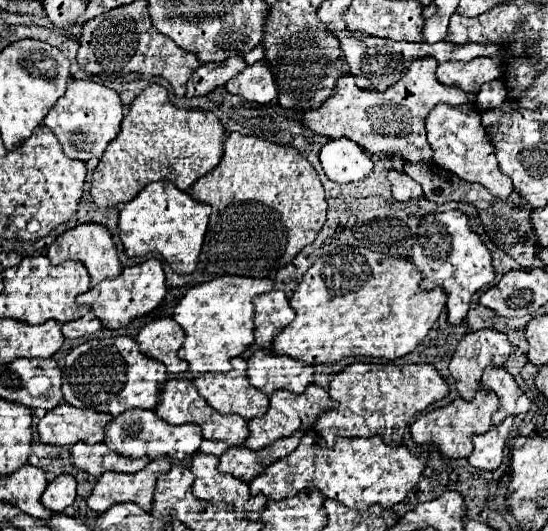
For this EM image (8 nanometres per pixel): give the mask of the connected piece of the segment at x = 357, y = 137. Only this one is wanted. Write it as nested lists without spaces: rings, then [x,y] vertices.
[[[425,56],[425,58],[417,58],[417,60],[411,60],[411,66],[409,70],[405,72],[405,76],[401,76],[401,80],[393,86],[389,86],[387,90],[383,92],[373,92],[373,90],[365,90],[365,88],[357,88],[355,80],[357,76],[353,74],[341,74],[337,78],[337,84],[333,88],[333,96],[329,100],[325,100],[325,104],[321,104],[317,110],[309,110],[309,112],[301,112],[301,120],[313,128],[313,132],[317,134],[323,134],[323,136],[329,136],[329,138],[349,138],[353,140],[355,144],[359,144],[365,152],[371,152],[371,154],[377,154],[377,156],[397,156],[401,158],[403,162],[429,162],[433,164],[433,150],[429,148],[429,142],[425,138],[425,118],[427,114],[439,104],[447,104],[447,106],[469,106],[469,108],[475,108],[479,112],[483,112],[479,106],[477,106],[477,96],[475,94],[469,94],[469,92],[463,92],[461,88],[457,86],[445,86],[437,80],[435,76],[435,70],[437,70],[437,60],[433,60],[431,56]]]

